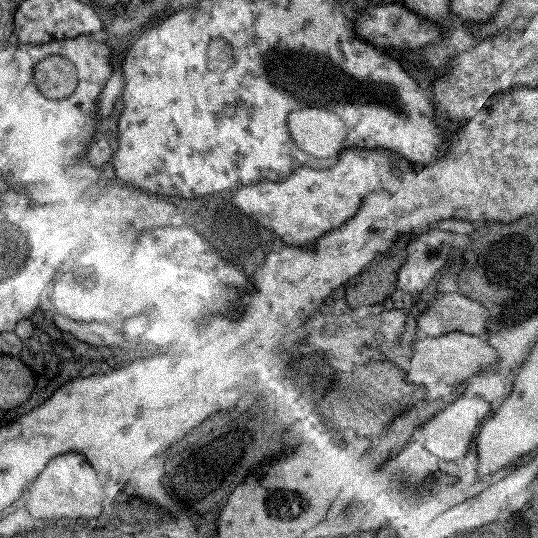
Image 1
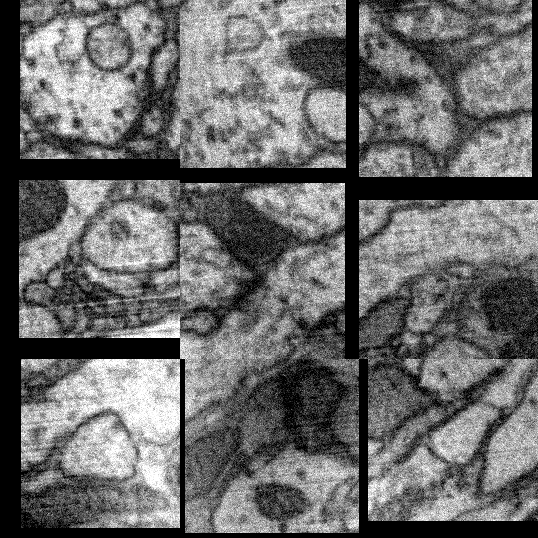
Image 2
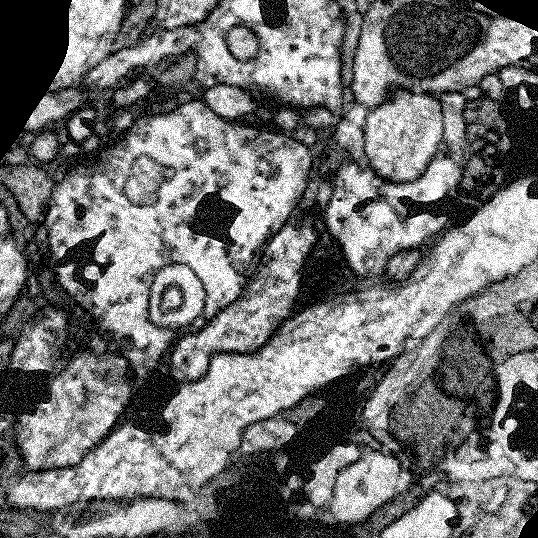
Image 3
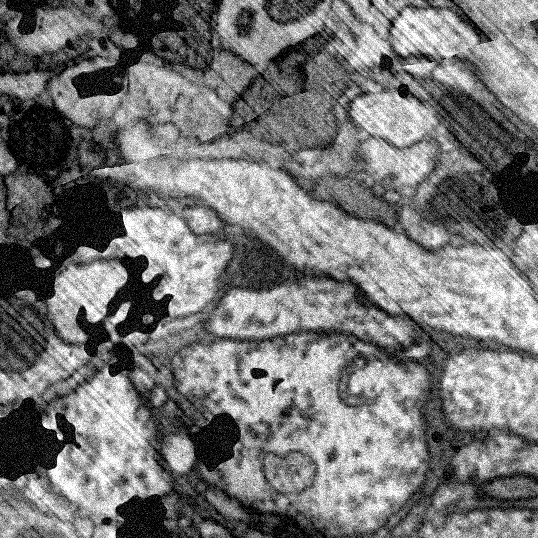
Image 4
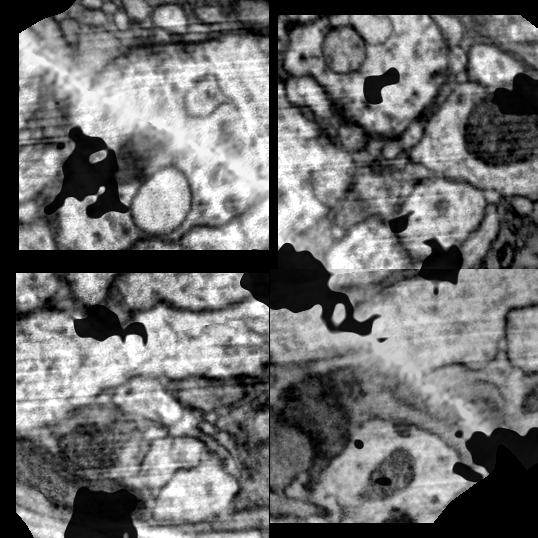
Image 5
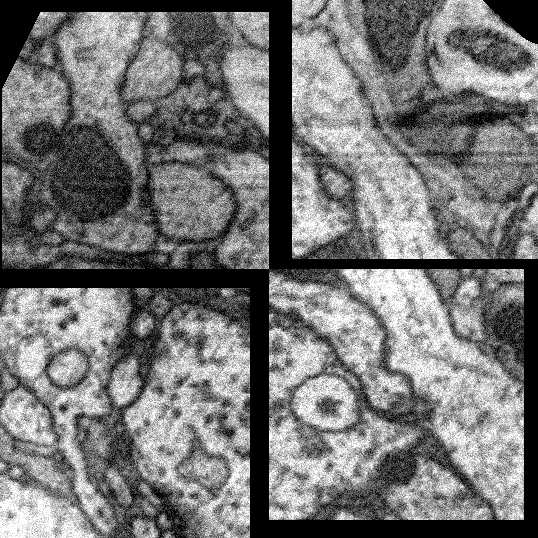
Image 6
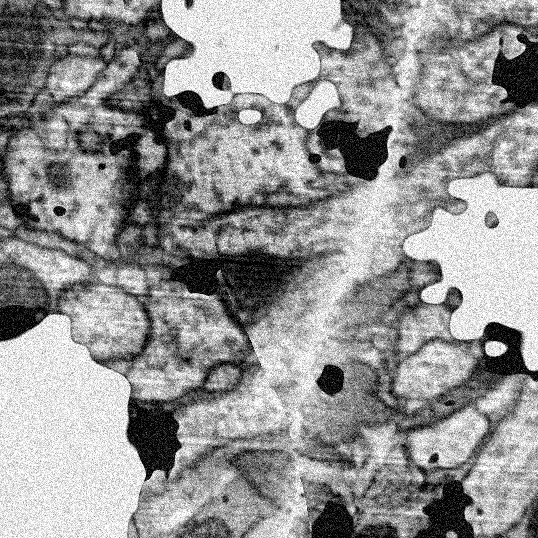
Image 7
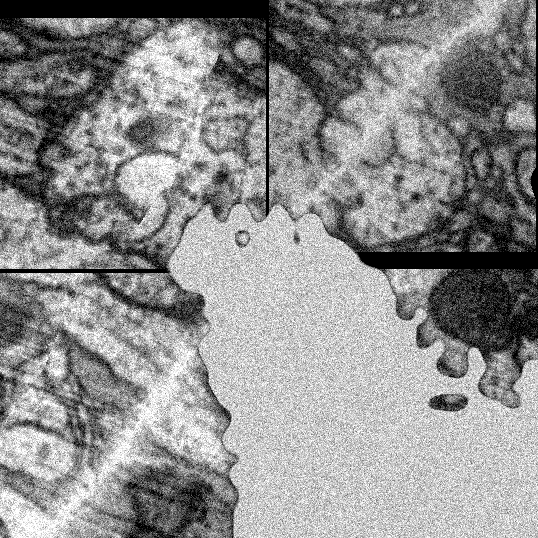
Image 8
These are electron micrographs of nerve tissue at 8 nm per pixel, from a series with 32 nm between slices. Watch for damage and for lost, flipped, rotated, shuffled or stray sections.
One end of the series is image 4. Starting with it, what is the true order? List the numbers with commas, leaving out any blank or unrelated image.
4, 7, 3, 6, 8, 5, 2, 1

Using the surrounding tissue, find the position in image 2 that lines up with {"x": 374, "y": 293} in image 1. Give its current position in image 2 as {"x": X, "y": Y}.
{"x": 379, "y": 336}

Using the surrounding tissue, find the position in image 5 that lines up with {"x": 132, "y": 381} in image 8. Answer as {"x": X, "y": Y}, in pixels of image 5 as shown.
{"x": 233, "y": 373}

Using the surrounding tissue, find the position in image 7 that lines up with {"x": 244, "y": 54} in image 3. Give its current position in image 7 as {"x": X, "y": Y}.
{"x": 99, "y": 147}

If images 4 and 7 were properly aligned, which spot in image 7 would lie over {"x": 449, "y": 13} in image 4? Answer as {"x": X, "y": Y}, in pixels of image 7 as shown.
{"x": 463, "y": 456}

